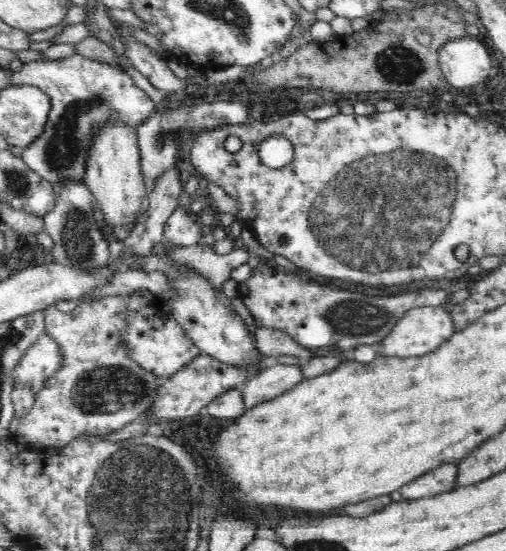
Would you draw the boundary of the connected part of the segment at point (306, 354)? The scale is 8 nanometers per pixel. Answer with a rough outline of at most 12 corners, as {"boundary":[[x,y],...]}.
{"boundary":[[254,315],[256,345],[271,361],[295,355],[302,362],[312,349],[288,331],[265,327]]}

